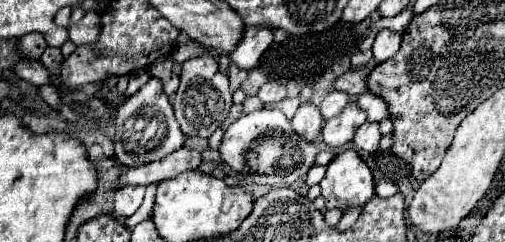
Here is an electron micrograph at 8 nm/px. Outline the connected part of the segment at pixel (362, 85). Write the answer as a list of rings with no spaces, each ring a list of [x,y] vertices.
[[[369,59],[363,67],[347,71],[345,75],[341,75],[341,77],[335,81],[335,89],[347,91],[351,97],[363,95],[365,91],[369,91],[369,89],[367,89],[367,77],[369,77],[369,73],[371,73],[371,69],[373,69],[375,65],[377,65],[375,59]]]

